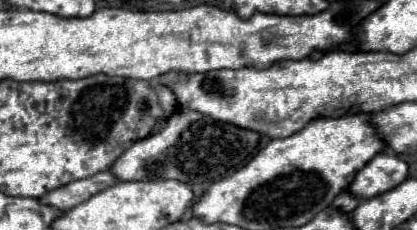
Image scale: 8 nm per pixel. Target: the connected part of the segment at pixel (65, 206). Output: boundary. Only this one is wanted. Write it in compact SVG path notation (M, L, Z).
M99 172L95 176L89 176L89 178L81 178L81 180L75 180L75 182L69 182L61 188L55 188L51 192L47 192L45 196L39 198L41 204L45 206L51 206L59 212L67 212L71 208L75 208L77 204L81 204L83 200L91 198L93 194L113 186L117 180L111 172Z

